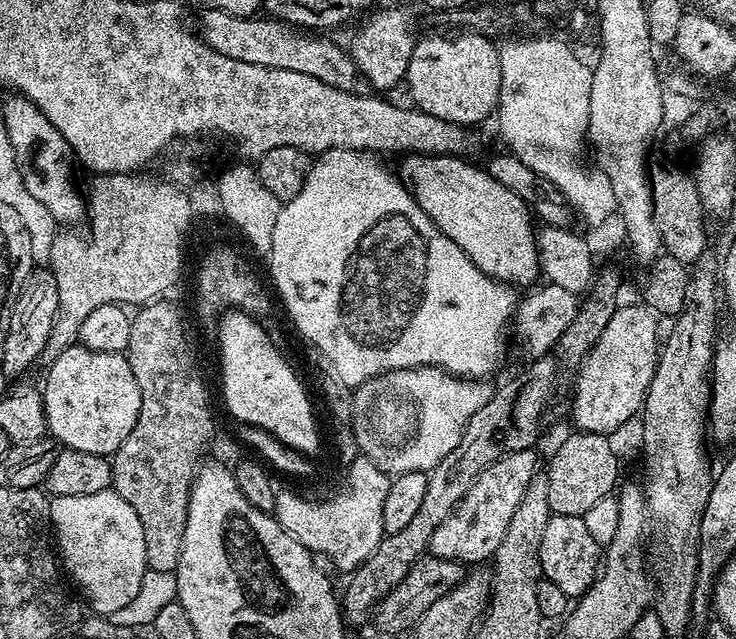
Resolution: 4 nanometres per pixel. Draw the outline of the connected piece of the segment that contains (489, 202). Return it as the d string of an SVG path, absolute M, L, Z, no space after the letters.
M408 154L403 160L399 179L410 185L418 206L422 206L450 242L462 246L466 258L470 258L482 274L504 286L537 283L541 275L537 229L532 228L534 216L525 200L518 198L514 190L506 190L502 182L494 182L483 167L475 168L468 164L472 162L459 156Z

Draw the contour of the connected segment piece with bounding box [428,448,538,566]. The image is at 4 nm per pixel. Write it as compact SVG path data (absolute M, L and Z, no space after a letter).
M532 448L521 452L505 452L499 460L482 470L470 490L460 499L456 509L436 527L428 543L428 552L443 560L454 560L461 566L480 566L483 560L491 561L496 555L506 526L526 494L526 486L538 474L536 456Z

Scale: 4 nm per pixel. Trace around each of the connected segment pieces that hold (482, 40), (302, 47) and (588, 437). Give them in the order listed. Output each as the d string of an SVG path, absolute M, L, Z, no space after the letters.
M465 31L463 34L448 34L452 36L428 36L417 39L408 75L406 89L412 95L411 103L426 114L434 114L434 118L442 118L446 122L477 126L488 115L497 111L500 102L500 87L502 86L502 66L500 65L500 49L487 36L476 32Z
M213 8L203 9L199 14L201 15L200 28L198 27L200 39L214 50L218 50L220 54L226 54L226 58L234 58L238 62L250 62L254 66L310 74L310 78L318 78L318 82L326 82L326 86L334 86L338 90L347 92L360 92L365 87L366 81L360 75L351 55L330 38L312 40L311 31L275 18L260 20L261 18L256 16L235 16L226 14L226 10Z
M573 431L573 436L568 436L556 448L552 461L548 464L546 475L550 486L550 506L553 513L558 516L584 516L590 506L594 506L601 498L613 495L617 491L616 479L620 476L622 460L610 450L610 442L603 432Z

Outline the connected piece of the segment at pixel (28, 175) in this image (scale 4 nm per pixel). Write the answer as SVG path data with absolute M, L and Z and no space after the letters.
M19 94L9 95L4 104L2 123L6 126L6 134L10 138L10 146L16 155L16 161L22 174L22 182L26 182L26 190L50 210L50 214L60 226L76 226L86 216L86 200L76 189L72 181L72 164L74 157L70 150L70 142L62 138L58 126L53 126L50 118L46 118L34 102Z

